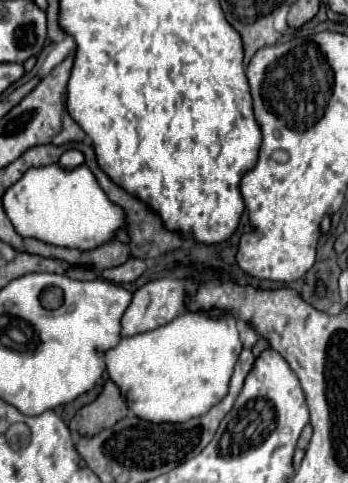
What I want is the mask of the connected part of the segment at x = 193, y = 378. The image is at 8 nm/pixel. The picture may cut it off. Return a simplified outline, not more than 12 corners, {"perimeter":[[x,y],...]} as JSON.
{"perimeter":[[185,312],[103,358],[137,418],[177,424],[225,398],[235,316]]}

